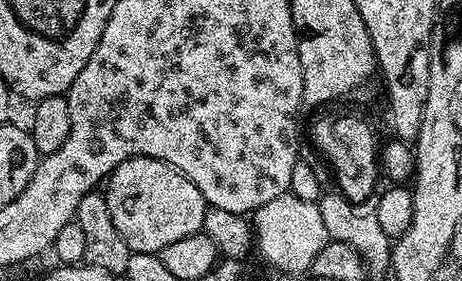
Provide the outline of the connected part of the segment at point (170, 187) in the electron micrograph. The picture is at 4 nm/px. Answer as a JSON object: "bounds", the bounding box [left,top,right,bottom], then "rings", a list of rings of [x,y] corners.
{"bounds":[106,156,206,254],"rings":[[[138,156],[118,164],[106,179],[106,197],[110,220],[118,228],[118,236],[126,240],[133,254],[159,254],[166,244],[199,234],[204,227],[206,203],[202,192],[170,164],[146,156]]]}

